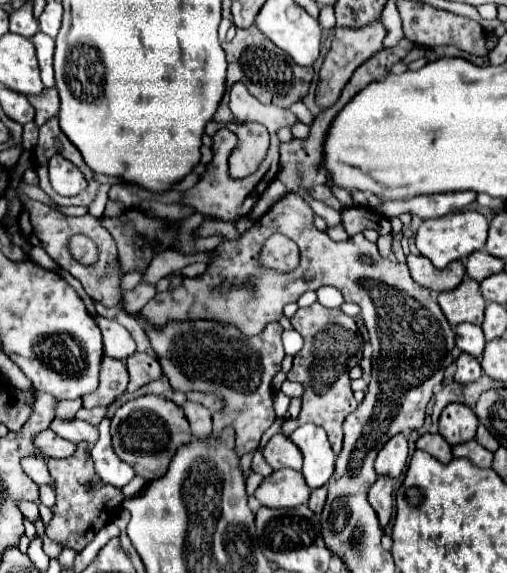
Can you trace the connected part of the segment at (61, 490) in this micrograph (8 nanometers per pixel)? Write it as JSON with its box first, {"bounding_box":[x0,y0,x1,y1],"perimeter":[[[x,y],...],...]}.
{"bounding_box":[47,444,123,552],"perimeter":[[[77,444],[79,450],[77,454],[69,456],[69,458],[54,459],[49,458],[47,460],[47,466],[49,466],[49,472],[51,476],[55,478],[55,494],[57,494],[57,504],[53,506],[53,520],[51,524],[47,526],[47,536],[53,538],[53,540],[59,540],[63,542],[65,546],[81,552],[91,540],[93,536],[85,536],[87,530],[101,530],[107,522],[113,520],[115,512],[121,508],[121,502],[123,502],[123,494],[121,490],[113,488],[113,486],[105,486],[101,484],[101,488],[93,488],[95,486],[95,480],[97,474],[93,470],[93,462],[91,458],[85,454],[85,444]]]}

